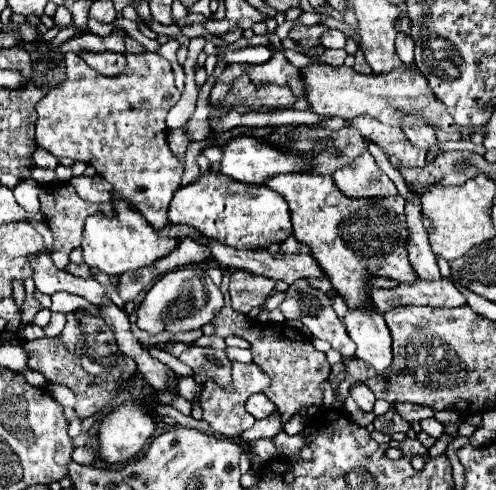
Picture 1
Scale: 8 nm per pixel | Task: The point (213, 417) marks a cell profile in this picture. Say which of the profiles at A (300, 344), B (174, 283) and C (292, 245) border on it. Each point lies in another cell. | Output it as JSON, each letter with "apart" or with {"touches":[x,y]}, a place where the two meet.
{"A":{"touches":[266,372]},"B":"apart","C":"apart"}

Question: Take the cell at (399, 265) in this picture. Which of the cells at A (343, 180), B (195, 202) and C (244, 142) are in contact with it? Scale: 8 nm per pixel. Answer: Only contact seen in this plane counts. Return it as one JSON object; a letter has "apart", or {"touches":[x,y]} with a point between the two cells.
{"A":{"touches":[359,197]},"B":{"touches":[287,204]},"C":{"touches":[284,173]}}

